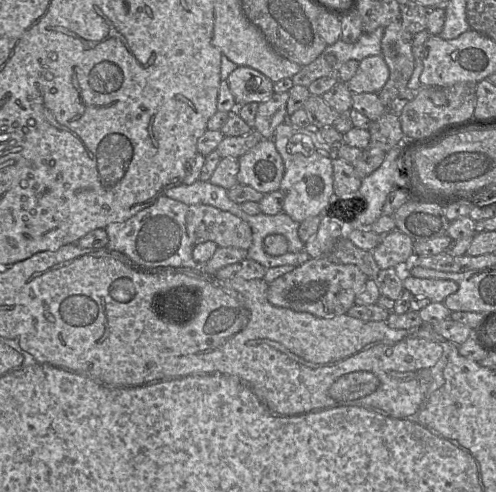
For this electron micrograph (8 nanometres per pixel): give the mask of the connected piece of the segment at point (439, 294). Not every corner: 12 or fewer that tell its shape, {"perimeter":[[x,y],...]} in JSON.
{"perimeter":[[403,274],[403,287],[430,302],[444,302],[458,290],[452,280]]}

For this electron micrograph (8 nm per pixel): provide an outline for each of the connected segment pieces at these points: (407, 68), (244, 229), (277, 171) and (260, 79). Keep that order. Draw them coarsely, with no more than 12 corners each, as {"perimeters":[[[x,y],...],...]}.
{"perimeters":[[[401,19],[384,28],[390,74],[377,94],[388,109],[415,67],[413,35]],[[189,205],[193,245],[248,250],[250,225],[231,212]],[[272,139],[239,159],[239,184],[280,189],[285,166]],[[237,66],[227,83],[236,103],[261,103],[273,82],[248,66]]]}

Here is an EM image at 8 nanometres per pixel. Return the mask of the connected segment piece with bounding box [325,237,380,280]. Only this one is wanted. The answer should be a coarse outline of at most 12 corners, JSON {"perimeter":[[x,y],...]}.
{"perimeter":[[339,239],[325,254],[337,264],[354,264],[375,280],[380,267],[372,252]]}

